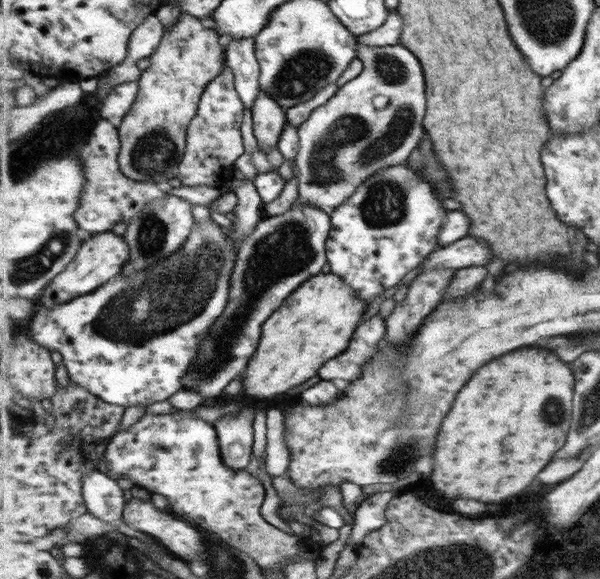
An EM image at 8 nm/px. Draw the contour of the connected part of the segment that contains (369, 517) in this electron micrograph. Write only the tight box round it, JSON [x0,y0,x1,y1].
[350,493,395,546]

